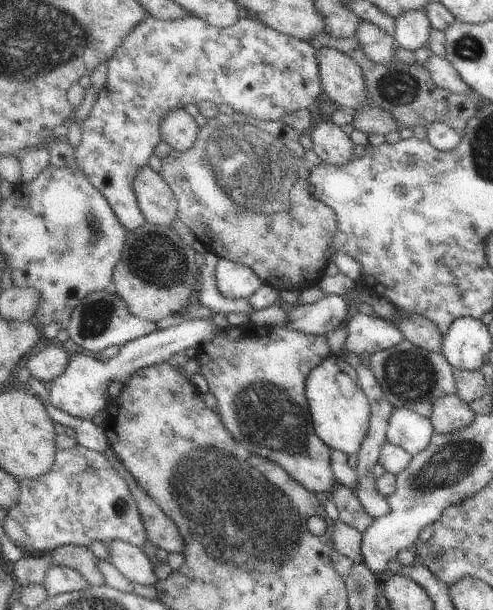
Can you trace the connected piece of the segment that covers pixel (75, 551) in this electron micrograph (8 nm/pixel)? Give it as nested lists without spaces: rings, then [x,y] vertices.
[[[66,545],[58,547],[49,555],[51,566],[65,566],[80,573],[89,586],[105,585],[104,575],[96,566],[95,555],[83,546]]]

